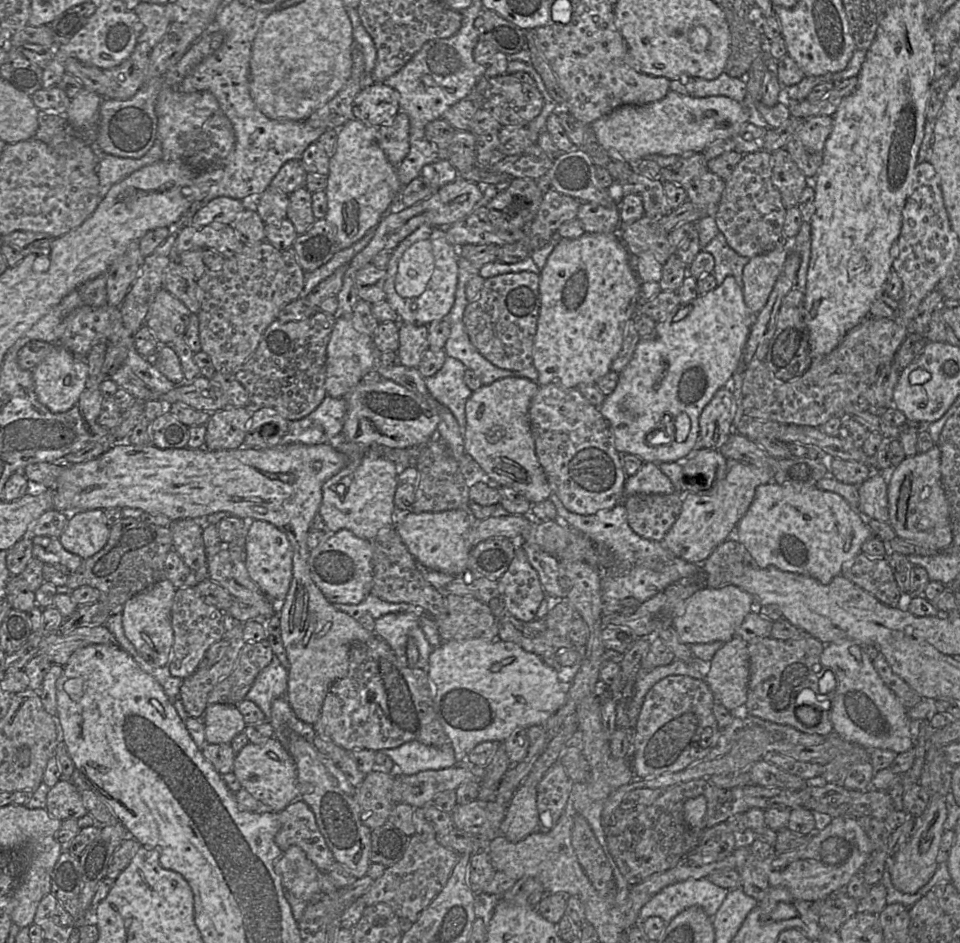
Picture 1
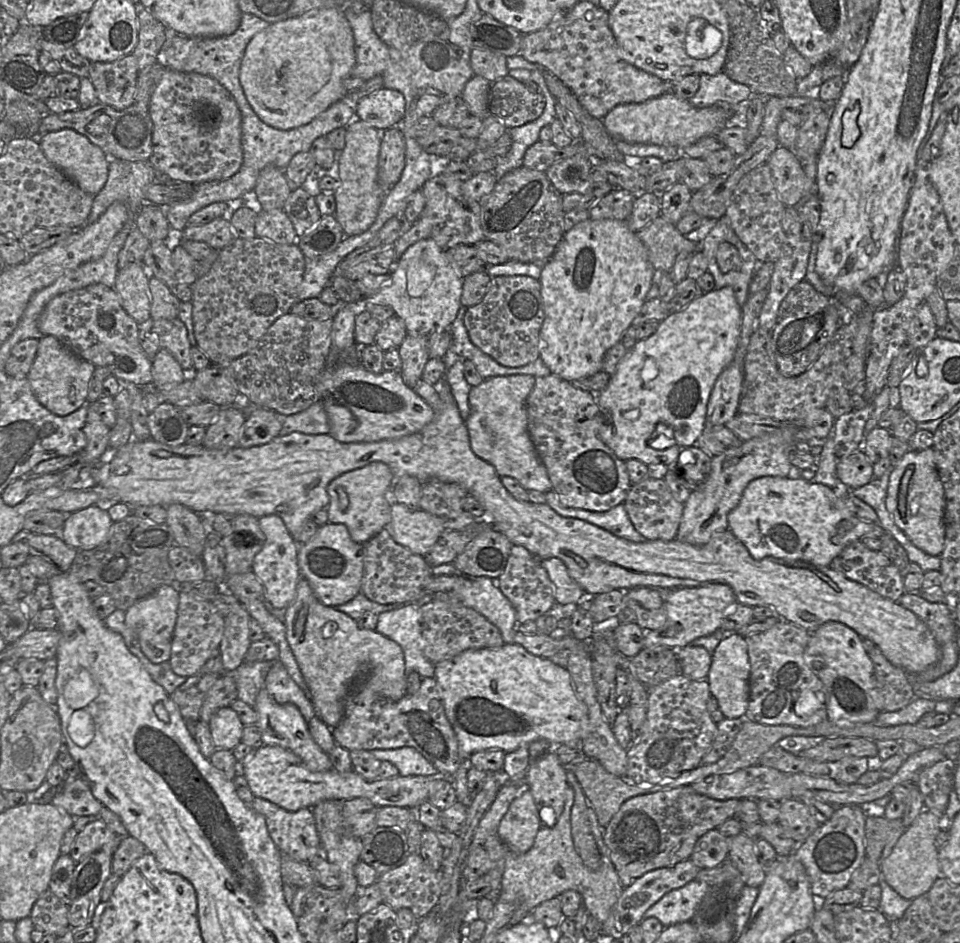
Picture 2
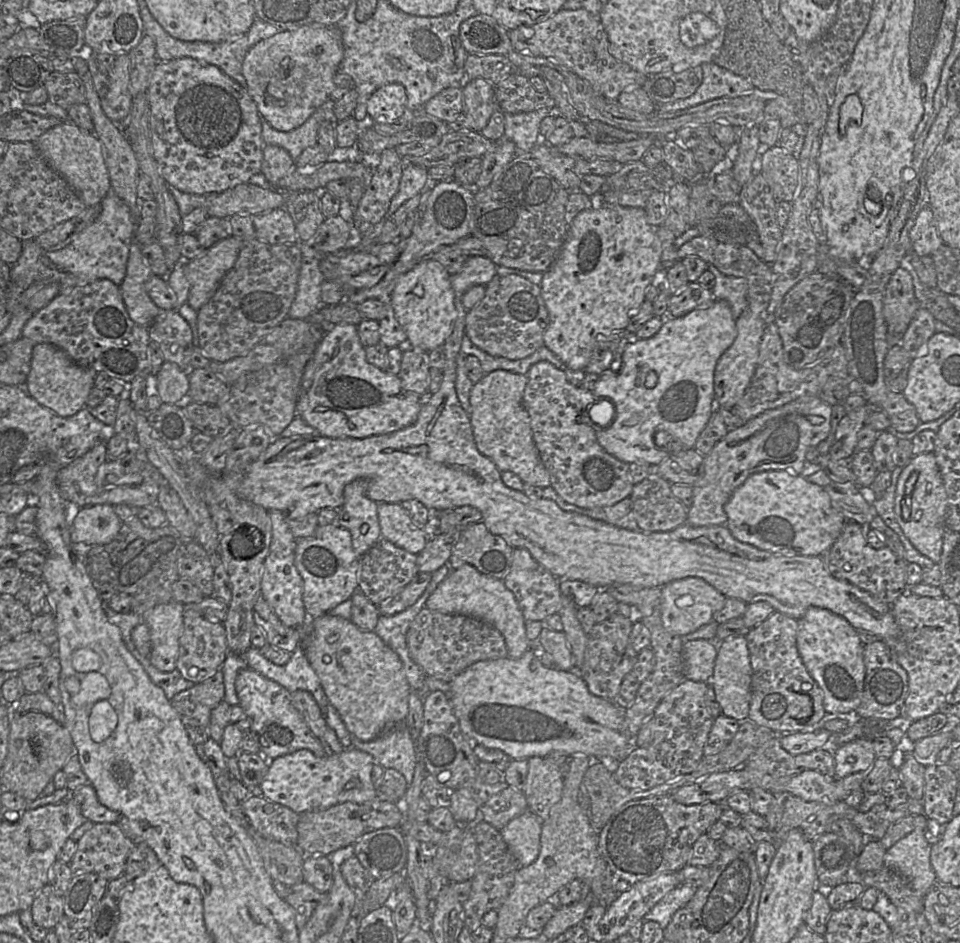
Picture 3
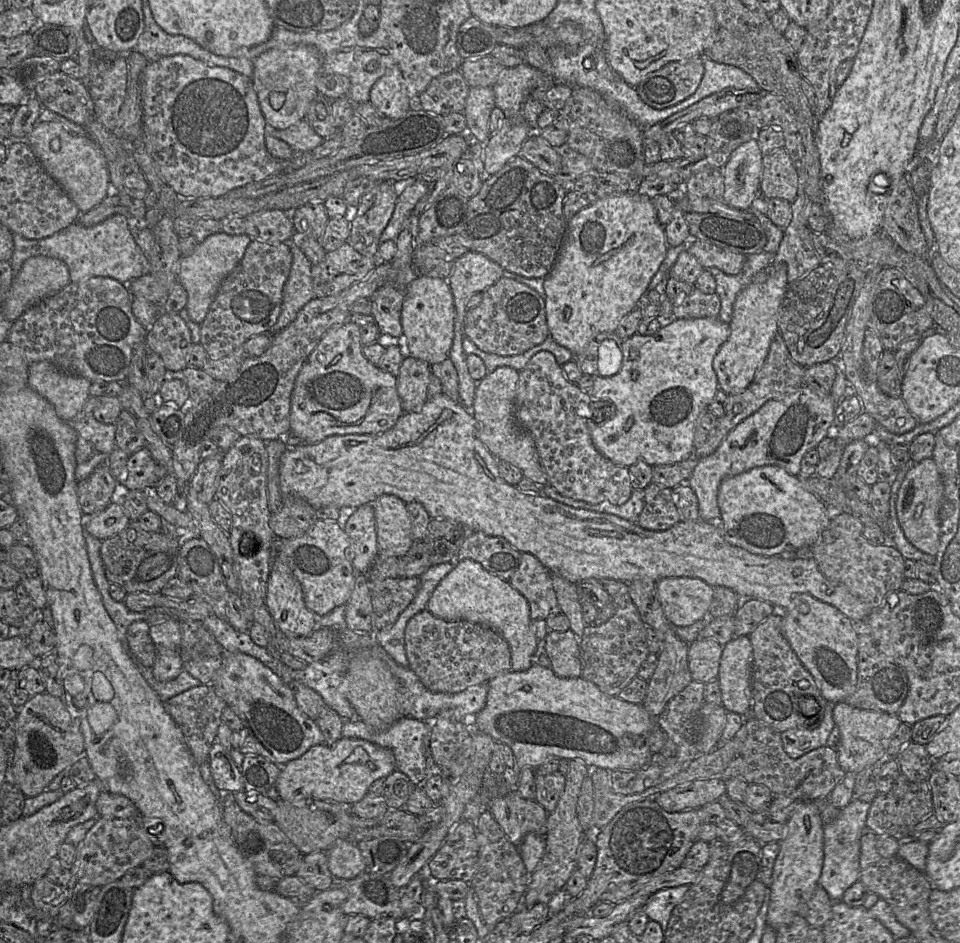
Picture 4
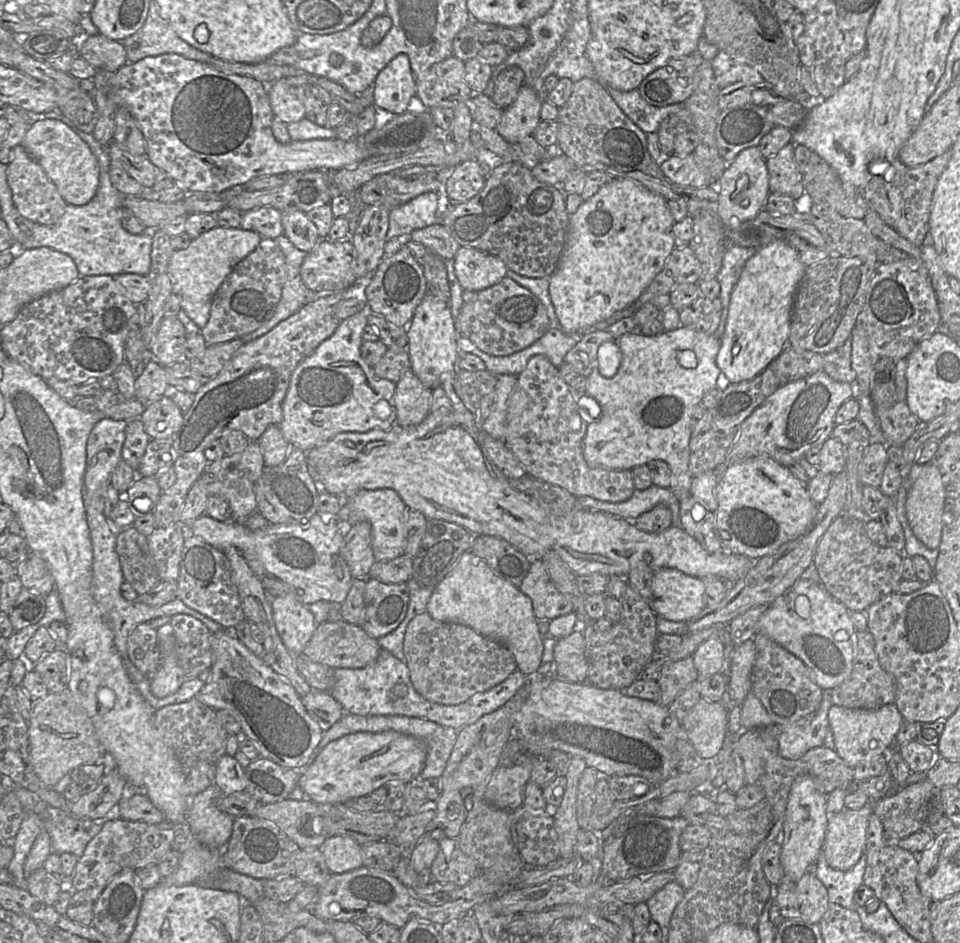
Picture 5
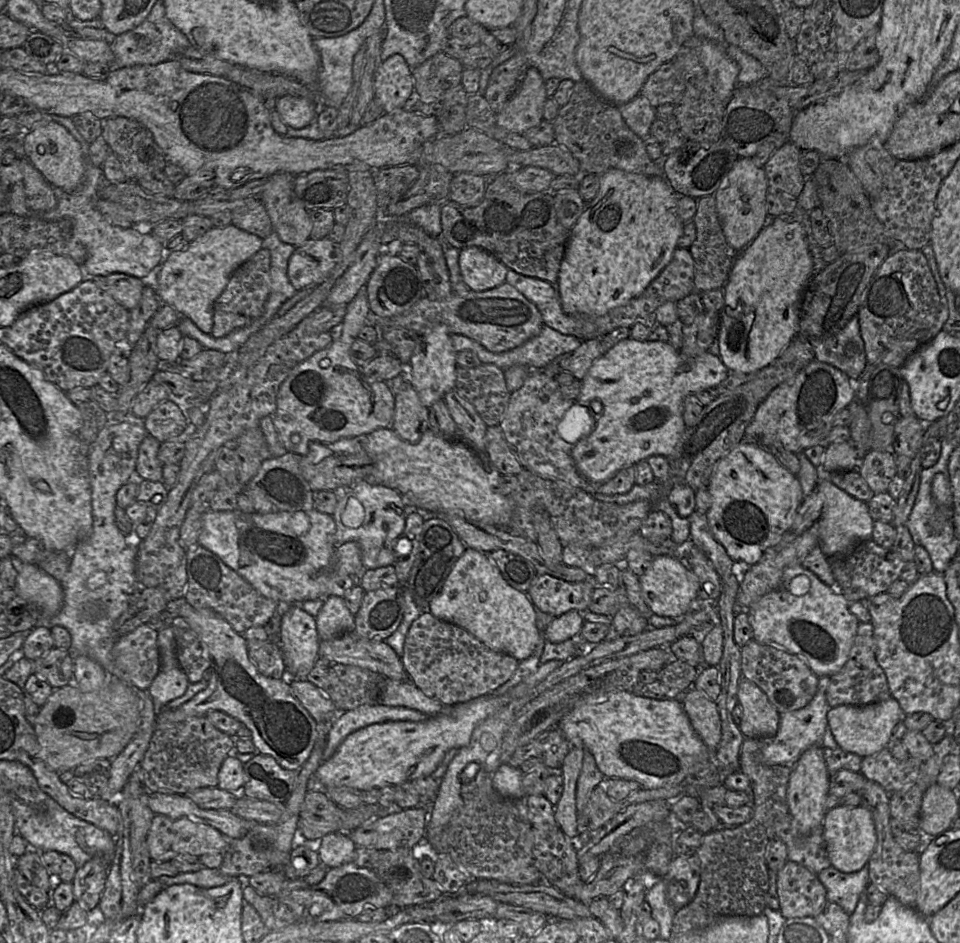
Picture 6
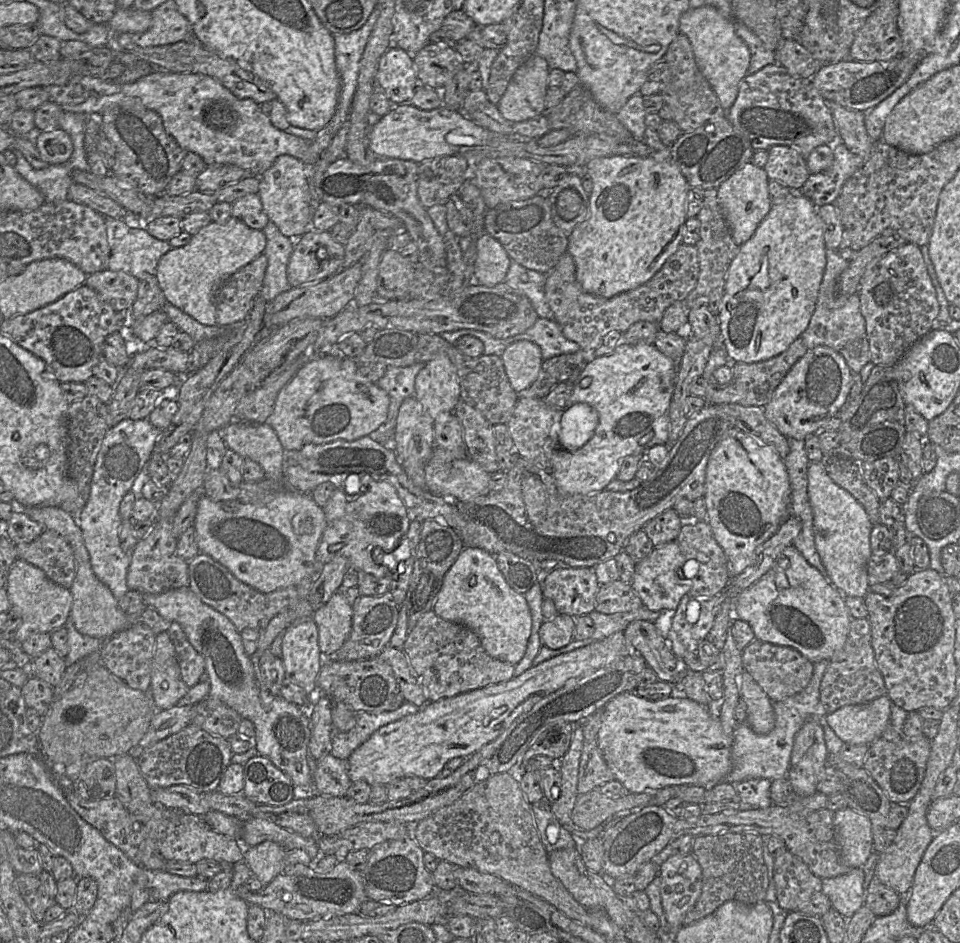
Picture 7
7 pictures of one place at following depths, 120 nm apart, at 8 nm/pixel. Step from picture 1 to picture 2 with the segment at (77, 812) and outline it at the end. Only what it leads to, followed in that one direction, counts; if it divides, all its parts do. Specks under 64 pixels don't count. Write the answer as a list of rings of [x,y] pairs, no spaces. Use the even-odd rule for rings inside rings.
[[[82,778],[64,783],[51,803],[74,818],[82,816],[99,818],[100,811],[104,807],[94,797],[88,783]]]

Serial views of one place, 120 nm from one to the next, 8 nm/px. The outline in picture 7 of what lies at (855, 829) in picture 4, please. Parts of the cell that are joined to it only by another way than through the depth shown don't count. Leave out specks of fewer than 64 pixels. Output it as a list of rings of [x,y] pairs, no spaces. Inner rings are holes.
[[[851,868],[846,874],[822,879],[821,892],[830,900],[832,908],[848,920],[865,904],[863,882],[863,868]]]

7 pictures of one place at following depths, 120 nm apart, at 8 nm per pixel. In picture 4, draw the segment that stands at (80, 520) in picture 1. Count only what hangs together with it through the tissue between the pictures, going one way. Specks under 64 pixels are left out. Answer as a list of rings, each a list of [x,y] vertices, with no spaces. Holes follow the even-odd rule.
[[[117,498],[102,511],[89,516],[82,515],[83,529],[101,540],[120,533],[130,521]]]

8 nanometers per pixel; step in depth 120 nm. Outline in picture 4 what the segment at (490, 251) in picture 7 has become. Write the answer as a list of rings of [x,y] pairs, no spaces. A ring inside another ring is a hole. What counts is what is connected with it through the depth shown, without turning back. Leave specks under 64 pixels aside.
[[[471,250],[453,261],[447,282],[454,302],[454,321],[456,318],[463,320],[463,333],[467,300],[474,293],[483,293],[496,283],[503,277],[503,271],[504,269],[495,261]]]

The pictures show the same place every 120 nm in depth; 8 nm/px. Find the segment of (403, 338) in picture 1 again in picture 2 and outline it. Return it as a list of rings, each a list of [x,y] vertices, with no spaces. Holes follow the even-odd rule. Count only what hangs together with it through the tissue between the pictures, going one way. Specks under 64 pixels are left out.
[[[407,335],[398,349],[401,357],[400,374],[404,383],[413,389],[422,379],[425,365],[430,359],[428,338]]]

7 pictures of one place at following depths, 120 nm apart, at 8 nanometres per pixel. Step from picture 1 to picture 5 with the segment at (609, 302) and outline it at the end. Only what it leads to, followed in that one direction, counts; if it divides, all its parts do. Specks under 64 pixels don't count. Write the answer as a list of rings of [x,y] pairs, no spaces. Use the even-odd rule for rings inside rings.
[[[613,178],[610,183],[601,187],[595,195],[585,201],[576,213],[570,216],[565,247],[554,272],[550,276],[549,294],[560,323],[560,329],[569,335],[591,333],[589,329],[593,325],[606,320],[615,312],[623,310],[634,303],[663,269],[667,258],[675,248],[673,235],[673,225],[675,223],[676,221],[667,205],[666,198],[658,193],[652,192],[640,182],[630,178]]]

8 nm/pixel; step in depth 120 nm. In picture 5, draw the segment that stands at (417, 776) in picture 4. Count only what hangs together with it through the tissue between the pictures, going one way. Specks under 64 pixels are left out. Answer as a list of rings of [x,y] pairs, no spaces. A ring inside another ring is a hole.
[[[344,713],[343,717],[331,728],[324,732],[322,740],[311,755],[311,761],[316,755],[330,742],[339,739],[347,734],[356,732],[381,733],[385,731],[396,731],[402,734],[410,735],[422,741],[426,747],[427,755],[424,767],[419,775],[417,782],[427,778],[440,778],[457,738],[457,731],[453,728],[442,726],[436,722],[419,717],[409,717],[404,715],[357,715]]]

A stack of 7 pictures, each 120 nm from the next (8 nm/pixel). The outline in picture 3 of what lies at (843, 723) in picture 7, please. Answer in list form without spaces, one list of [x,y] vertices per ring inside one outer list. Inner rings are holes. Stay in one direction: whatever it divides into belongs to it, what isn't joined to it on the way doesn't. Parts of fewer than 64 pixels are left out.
[[[858,738],[837,748],[834,753],[835,778],[844,778],[857,772],[867,773],[876,759],[873,742]]]

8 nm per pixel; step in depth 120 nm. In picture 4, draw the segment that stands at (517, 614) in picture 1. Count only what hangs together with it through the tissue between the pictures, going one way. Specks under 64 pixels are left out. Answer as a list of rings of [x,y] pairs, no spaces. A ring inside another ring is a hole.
[[[521,554],[519,567],[509,583],[528,601],[531,620],[546,620],[561,614],[552,576],[534,555]]]

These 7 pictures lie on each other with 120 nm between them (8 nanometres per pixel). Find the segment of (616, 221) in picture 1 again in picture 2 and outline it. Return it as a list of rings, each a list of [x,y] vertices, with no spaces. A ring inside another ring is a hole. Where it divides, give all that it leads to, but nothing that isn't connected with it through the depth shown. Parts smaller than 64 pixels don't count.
[[[615,188],[589,210],[592,220],[627,220],[632,213],[635,196],[624,189]]]

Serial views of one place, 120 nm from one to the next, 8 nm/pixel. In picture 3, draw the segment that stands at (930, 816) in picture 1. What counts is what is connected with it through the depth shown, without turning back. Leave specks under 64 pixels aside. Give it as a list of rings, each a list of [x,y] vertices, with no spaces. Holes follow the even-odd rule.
[[[914,829],[888,848],[884,855],[884,866],[897,871],[922,896],[937,881],[930,862],[931,844],[924,833],[925,829]]]

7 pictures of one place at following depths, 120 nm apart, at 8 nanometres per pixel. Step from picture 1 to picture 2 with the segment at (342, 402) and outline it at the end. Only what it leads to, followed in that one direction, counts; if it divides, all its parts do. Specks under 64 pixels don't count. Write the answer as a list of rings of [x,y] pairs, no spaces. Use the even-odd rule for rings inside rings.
[[[321,401],[302,412],[283,417],[279,436],[289,435],[292,432],[310,435],[330,434],[328,416]]]

